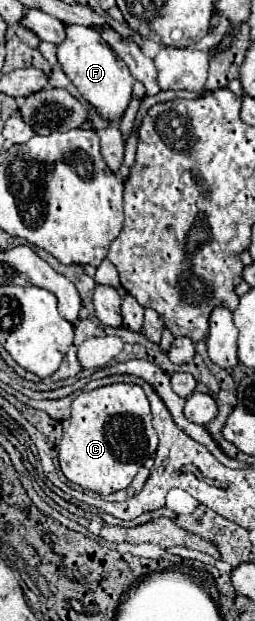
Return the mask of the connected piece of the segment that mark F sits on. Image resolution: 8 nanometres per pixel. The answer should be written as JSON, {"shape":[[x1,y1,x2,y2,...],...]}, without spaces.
{"shape":[[66,25,66,39,58,45,58,63,80,95,100,113,102,119,114,123,120,121,130,99,132,99,132,79,126,63,120,63,120,57,92,31,82,25]]}

